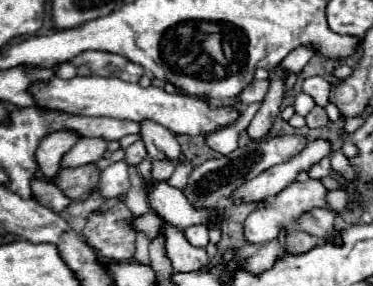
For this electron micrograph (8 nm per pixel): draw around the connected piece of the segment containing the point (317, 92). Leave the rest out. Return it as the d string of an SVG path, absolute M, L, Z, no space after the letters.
M309 77L301 85L301 89L305 93L309 93L319 107L325 107L329 103L329 87L331 87L331 83L323 77Z

